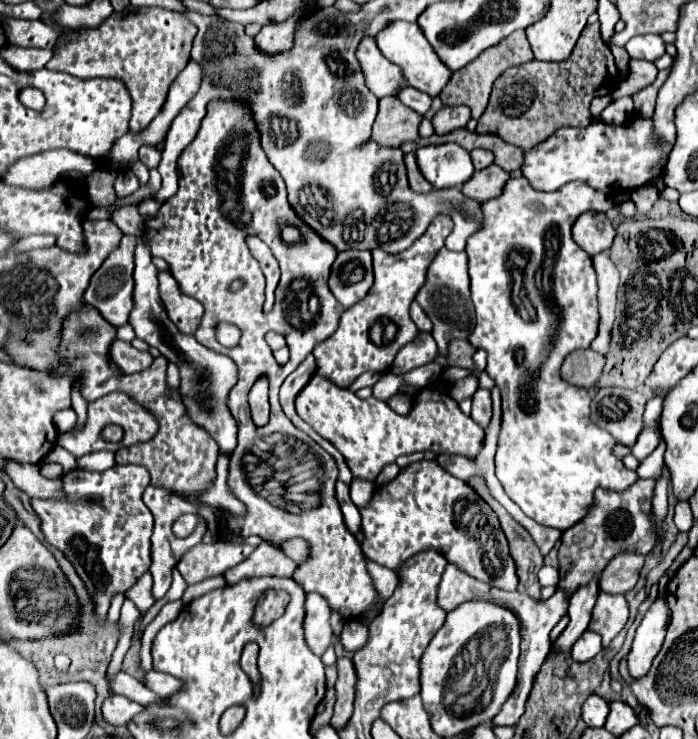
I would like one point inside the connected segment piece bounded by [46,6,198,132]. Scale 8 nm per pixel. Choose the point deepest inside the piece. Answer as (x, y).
(147, 47)

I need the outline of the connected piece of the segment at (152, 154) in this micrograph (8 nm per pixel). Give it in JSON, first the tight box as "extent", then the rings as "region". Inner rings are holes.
{"extent":[140,146,160,168],"region":[[[142,146],[140,148],[140,156],[144,156],[144,158],[140,158],[148,168],[156,168],[158,166],[158,162],[160,162],[160,152],[154,148],[154,146]]]}

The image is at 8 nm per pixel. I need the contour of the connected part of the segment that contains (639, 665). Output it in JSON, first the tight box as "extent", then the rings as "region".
{"extent":[628,600,670,678],"region":[[[656,600],[652,608],[646,612],[642,624],[636,630],[632,648],[628,652],[628,674],[630,678],[642,678],[648,674],[654,656],[660,652],[664,642],[666,624],[668,624],[670,610],[664,600]]]}

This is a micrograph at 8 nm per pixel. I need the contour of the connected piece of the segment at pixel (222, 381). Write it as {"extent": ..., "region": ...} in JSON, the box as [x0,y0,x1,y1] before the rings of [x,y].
{"extent":[130,236,236,454],"region":[[[146,236],[138,240],[136,244],[136,268],[134,268],[134,308],[130,312],[130,324],[136,332],[136,336],[144,342],[148,342],[150,346],[158,348],[160,354],[168,360],[174,362],[180,368],[180,394],[184,398],[184,404],[188,406],[188,414],[192,414],[192,420],[200,426],[204,426],[204,430],[208,430],[208,434],[212,434],[212,438],[216,438],[220,452],[224,454],[232,454],[232,450],[236,448],[236,420],[232,418],[228,406],[226,406],[226,398],[228,398],[228,390],[234,386],[236,382],[236,364],[222,354],[216,354],[204,346],[200,346],[196,342],[194,336],[186,336],[180,334],[176,330],[176,326],[170,322],[170,318],[166,316],[166,310],[160,302],[158,296],[158,284],[156,284],[156,266],[150,260],[150,250],[148,250],[148,240]]]}

